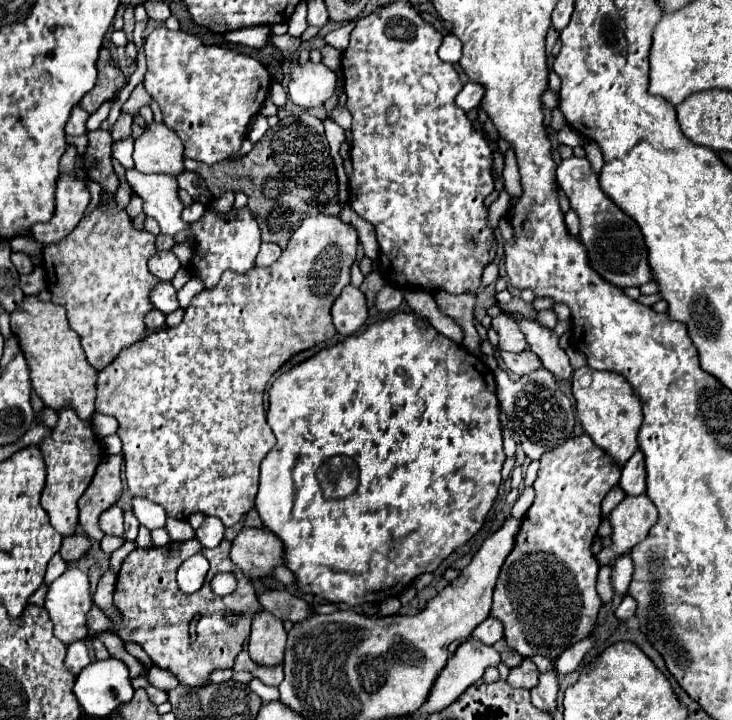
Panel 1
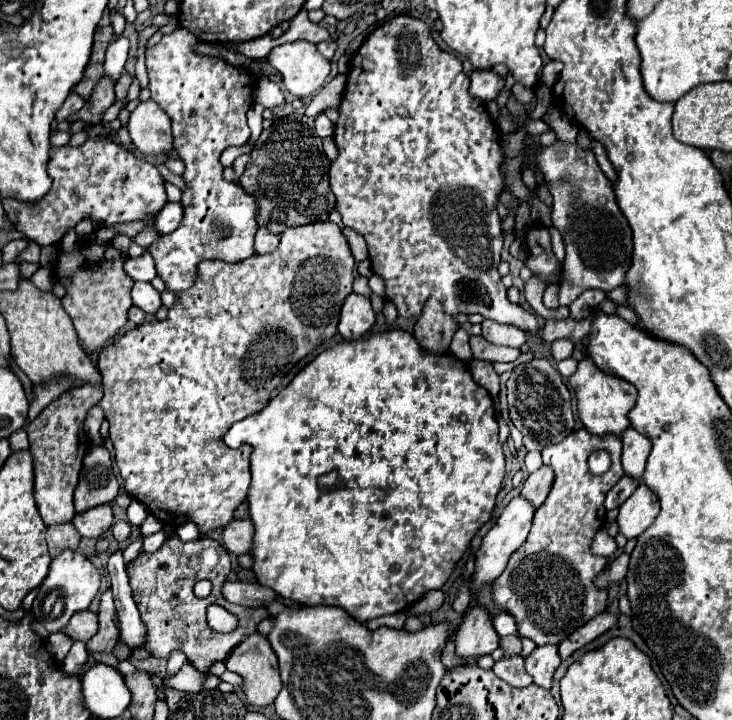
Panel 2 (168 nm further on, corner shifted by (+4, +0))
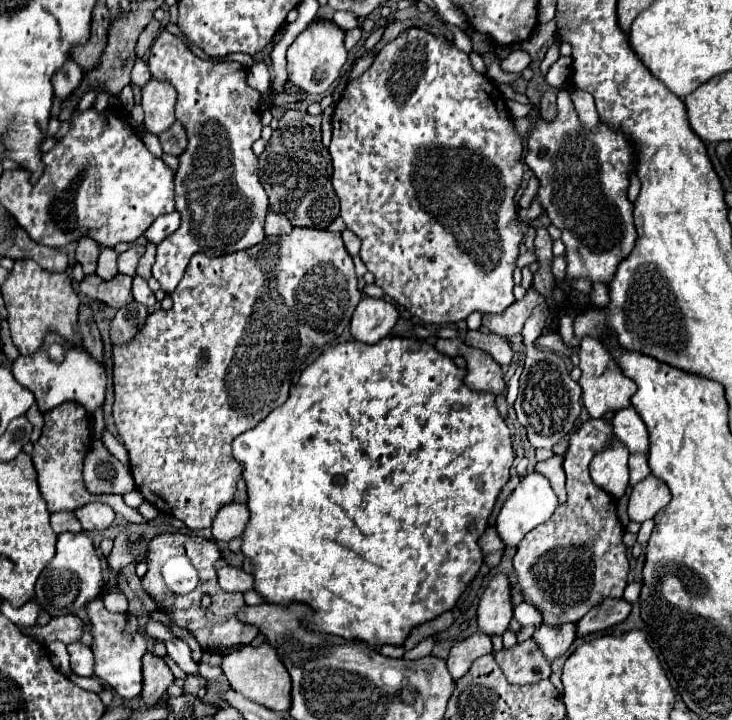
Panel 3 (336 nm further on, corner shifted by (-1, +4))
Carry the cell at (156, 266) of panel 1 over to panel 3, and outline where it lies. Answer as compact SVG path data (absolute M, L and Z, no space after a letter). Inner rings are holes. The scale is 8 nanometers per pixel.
M132 246L130 250L122 252L118 256L118 272L128 274L128 276L136 276L136 266L138 266L138 260L142 258L144 250L146 250L144 246Z

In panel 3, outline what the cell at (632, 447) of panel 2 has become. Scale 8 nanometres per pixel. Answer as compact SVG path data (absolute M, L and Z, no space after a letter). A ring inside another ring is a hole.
M632 406L616 410L612 428L614 428L614 436L622 440L630 452L648 452L646 424Z

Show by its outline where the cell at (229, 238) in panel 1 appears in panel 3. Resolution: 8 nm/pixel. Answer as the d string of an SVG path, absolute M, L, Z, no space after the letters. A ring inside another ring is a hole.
M160 32L150 48L148 60L154 78L170 82L178 90L176 118L184 124L188 132L188 146L180 154L180 166L174 178L176 190L176 210L180 214L180 228L164 238L156 248L156 262L152 266L152 276L160 282L160 288L170 294L184 276L184 270L194 254L222 256L238 250L252 248L264 240L264 218L268 214L268 194L258 178L258 156L252 152L252 144L262 132L262 94L246 84L246 68L240 62L214 64L194 56L188 46L172 36L170 32Z

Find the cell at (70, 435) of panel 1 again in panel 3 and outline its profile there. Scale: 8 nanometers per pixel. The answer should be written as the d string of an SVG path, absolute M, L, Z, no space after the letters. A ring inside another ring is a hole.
M64 402L60 406L56 406L54 410L50 410L48 414L44 414L44 432L42 432L42 438L34 444L32 462L38 472L38 486L48 504L48 510L50 512L62 512L62 510L74 512L76 508L80 508L88 502L99 501L110 504L116 514L124 516L132 524L144 524L146 520L134 508L128 508L120 495L96 495L90 494L86 490L84 480L82 480L82 462L84 462L84 456L86 456L90 444L92 444L92 436L90 436L90 428L88 428L88 412L80 404Z

